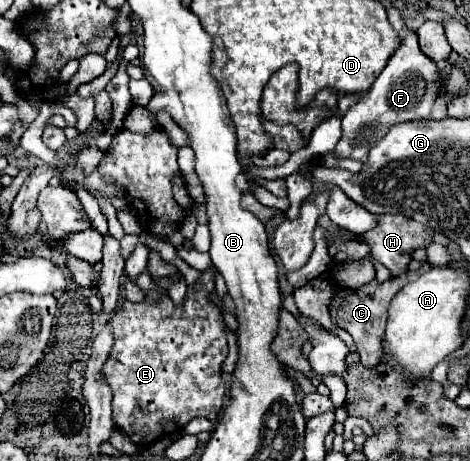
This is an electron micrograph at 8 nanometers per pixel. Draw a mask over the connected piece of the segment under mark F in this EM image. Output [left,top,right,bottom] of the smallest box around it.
[335,30,441,162]

